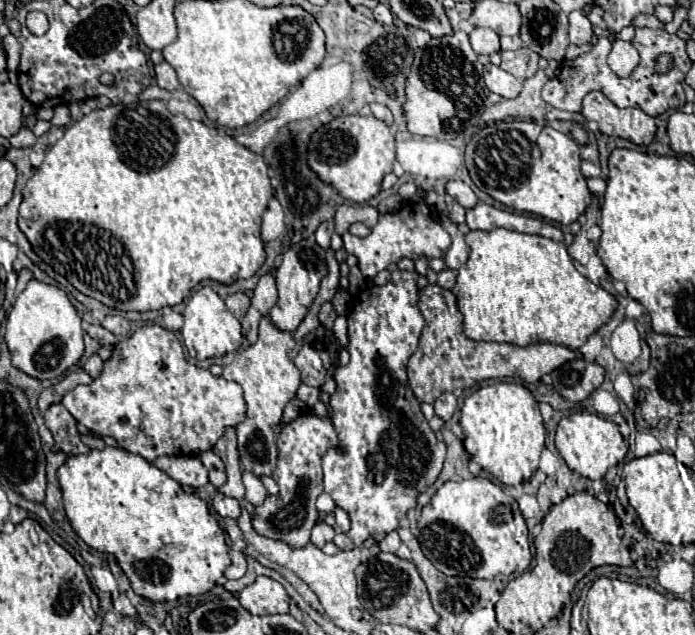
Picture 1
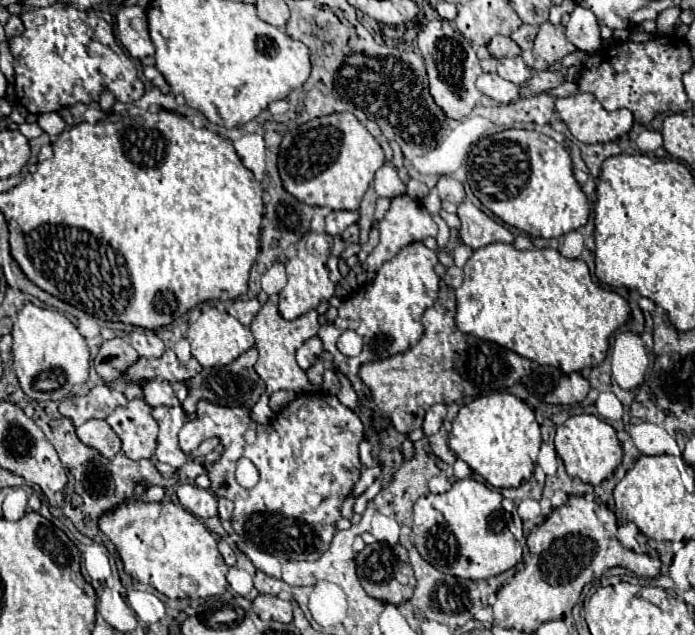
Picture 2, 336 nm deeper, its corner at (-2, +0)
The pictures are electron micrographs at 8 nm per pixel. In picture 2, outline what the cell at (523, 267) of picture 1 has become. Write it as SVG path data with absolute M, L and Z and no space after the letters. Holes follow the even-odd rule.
M494 242L474 250L464 266L464 282L454 290L454 294L458 330L496 342L532 362L554 366L562 372L580 372L584 368L596 368L602 364L614 330L632 320L628 302L616 292L594 284L584 260L564 258L554 248L520 252L512 244Z

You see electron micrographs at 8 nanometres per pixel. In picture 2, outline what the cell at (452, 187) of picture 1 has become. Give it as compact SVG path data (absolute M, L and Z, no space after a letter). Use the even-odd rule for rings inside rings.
M440 176L438 184L436 184L436 190L438 190L442 200L448 200L452 204L460 204L464 200L464 196L466 196L464 186L458 180L450 178L450 176Z

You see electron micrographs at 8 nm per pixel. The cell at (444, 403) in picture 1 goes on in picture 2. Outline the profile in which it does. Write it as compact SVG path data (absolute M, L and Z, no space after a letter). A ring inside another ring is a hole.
M434 404L432 408L426 410L426 416L424 416L424 422L422 422L422 430L426 436L432 436L440 430L442 426L442 420L446 416L446 406L444 404Z

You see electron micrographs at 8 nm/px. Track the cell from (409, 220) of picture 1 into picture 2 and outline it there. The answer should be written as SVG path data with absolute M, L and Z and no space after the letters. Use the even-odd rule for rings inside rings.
M398 196L392 200L390 210L386 212L386 216L380 220L380 242L378 246L370 252L370 256L366 258L366 262L362 264L362 268L366 272L376 272L386 260L390 260L394 254L398 254L398 250L402 250L404 246L424 240L428 236L436 236L438 234L438 226L432 220L430 212L422 206L422 202L410 198L410 196Z

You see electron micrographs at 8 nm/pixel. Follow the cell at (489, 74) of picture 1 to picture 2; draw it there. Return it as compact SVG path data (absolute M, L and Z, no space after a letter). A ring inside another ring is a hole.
M482 74L478 80L476 80L476 88L490 96L492 100L496 102L502 102L502 104L508 104L508 102L514 102L518 96L520 96L520 86L500 78L498 74Z

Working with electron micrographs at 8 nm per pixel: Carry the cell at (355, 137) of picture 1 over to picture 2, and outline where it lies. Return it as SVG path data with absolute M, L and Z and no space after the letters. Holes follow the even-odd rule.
M354 114L314 118L284 134L278 152L278 172L290 196L310 206L330 210L358 210L374 172L384 164L384 152Z

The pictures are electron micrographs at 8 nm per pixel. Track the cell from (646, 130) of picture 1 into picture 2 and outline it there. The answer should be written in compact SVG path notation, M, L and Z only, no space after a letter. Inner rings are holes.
M582 92L568 98L556 98L556 114L572 136L584 144L618 140L634 124L630 110L608 112L592 94Z

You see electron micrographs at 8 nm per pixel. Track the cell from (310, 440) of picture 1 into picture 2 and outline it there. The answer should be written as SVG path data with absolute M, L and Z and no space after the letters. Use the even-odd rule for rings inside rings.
M332 394L298 396L276 416L272 424L254 422L248 408L226 408L202 400L196 406L196 418L180 428L178 440L182 452L192 452L208 438L218 438L220 444L224 446L220 460L206 466L206 472L212 482L210 486L212 492L216 496L224 496L234 502L234 512L232 512L234 532L240 534L246 542L254 544L260 552L290 560L318 560L330 548L330 542L336 534L336 522L342 518L340 516L342 502L352 492L354 484L360 478L358 444L364 438L364 426L360 418L352 410L342 406L338 398ZM240 456L248 458L258 468L260 480L252 490L246 490L240 484L236 484L234 470ZM224 480L230 486L228 490L220 488ZM276 522L294 522L294 524L276 524Z

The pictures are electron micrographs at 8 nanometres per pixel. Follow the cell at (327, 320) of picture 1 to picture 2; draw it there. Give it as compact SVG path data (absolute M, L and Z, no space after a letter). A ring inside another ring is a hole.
M272 294L268 298L268 302L262 306L262 310L258 312L258 316L254 318L254 322L250 324L250 332L254 334L256 348L258 348L258 362L256 362L254 370L264 380L268 396L276 390L292 390L297 395L313 394L318 391L318 387L308 382L306 372L296 364L296 358L294 358L296 350L308 338L318 334L318 328L320 328L318 318L320 318L318 312L310 310L310 312L306 312L304 316L300 316L296 320L284 320L278 312L278 294Z

